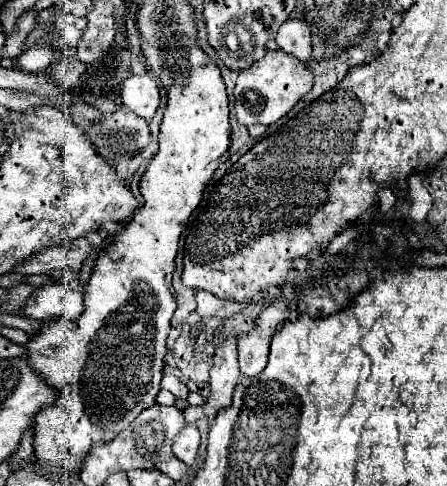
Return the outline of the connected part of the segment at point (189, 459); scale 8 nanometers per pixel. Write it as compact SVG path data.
M185 424L185 428L175 438L173 454L191 466L197 460L197 448L199 448L199 430L193 424Z

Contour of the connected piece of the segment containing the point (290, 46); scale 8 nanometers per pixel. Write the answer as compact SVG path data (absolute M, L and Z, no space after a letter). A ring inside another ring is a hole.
M299 18L287 20L279 28L275 42L279 44L279 48L283 52L295 56L303 64L309 62L309 58L311 58L311 32L309 32L309 26L303 20L299 20Z

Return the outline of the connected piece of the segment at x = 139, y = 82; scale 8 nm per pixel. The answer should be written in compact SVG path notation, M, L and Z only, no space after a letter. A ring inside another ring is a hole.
M151 74L131 76L121 86L121 98L123 106L133 110L137 116L143 116L145 120L151 120L161 102L159 80Z

